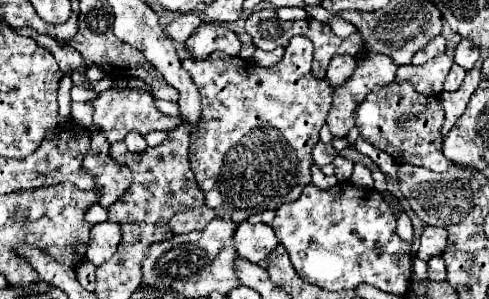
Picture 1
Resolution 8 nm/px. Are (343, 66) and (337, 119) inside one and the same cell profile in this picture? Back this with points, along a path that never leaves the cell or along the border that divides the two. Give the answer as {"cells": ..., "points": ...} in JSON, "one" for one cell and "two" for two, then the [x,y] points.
{"cells":"two","points":[[333,90],[339,89],[354,74],[354,71],[357,67],[357,58]]}

